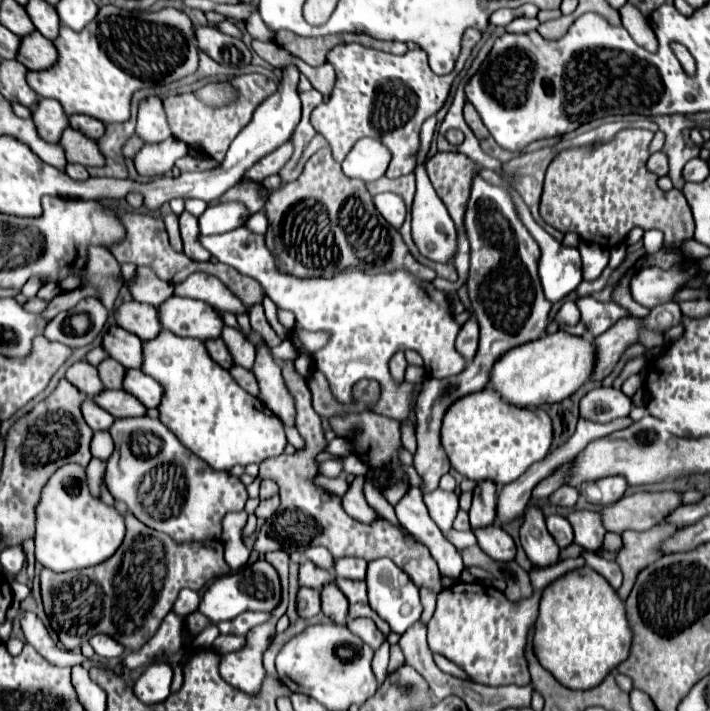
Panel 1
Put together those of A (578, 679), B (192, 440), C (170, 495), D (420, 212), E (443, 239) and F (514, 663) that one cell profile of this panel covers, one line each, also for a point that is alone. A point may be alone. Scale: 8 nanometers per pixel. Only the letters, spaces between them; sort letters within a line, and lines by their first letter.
A
B
C
D E
F

